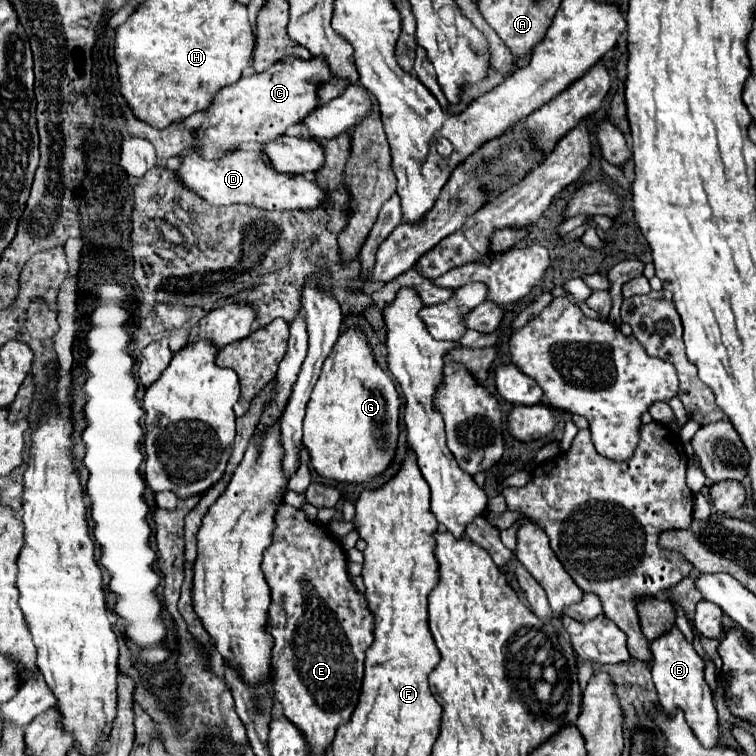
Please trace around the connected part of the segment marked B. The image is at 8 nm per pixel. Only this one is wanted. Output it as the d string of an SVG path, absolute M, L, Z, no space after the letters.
M671 628L671 632L657 638L651 644L651 652L653 652L653 668L651 668L653 682L655 682L663 712L669 716L675 716L677 710L681 710L685 714L689 728L697 736L697 740L705 748L717 748L721 730L717 722L717 710L713 706L711 688L703 676L701 656L695 652L695 648L685 640L685 636L677 628Z

